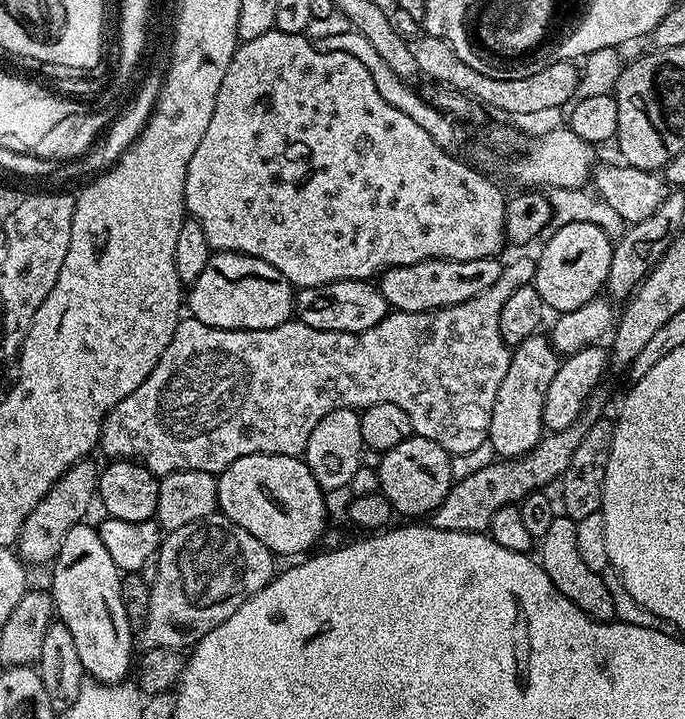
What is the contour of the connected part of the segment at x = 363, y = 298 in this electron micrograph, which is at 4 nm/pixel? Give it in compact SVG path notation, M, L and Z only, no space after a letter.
M335 280L322 286L299 289L294 296L294 316L314 330L361 332L370 330L388 316L390 309L379 287L367 280Z

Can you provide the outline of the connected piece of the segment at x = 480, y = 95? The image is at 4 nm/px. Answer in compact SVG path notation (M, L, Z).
M424 34L411 47L421 77L432 82L449 84L451 88L470 94L484 105L485 109L497 108L498 111L509 112L512 116L536 116L547 108L560 108L564 103L567 105L577 95L576 87L579 89L582 84L582 76L577 65L563 58L556 58L553 64L548 64L545 68L530 73L529 76L516 76L513 80L503 80L500 76L492 76L491 71L479 72L473 70L471 66L466 66L466 62L462 62L462 58L454 54L450 42L442 38Z

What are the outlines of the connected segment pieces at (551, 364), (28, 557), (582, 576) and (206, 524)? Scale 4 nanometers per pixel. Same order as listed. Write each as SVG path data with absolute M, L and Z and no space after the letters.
M544 334L526 338L526 342L515 345L511 353L510 370L506 370L502 386L498 386L498 398L494 402L488 427L487 443L491 444L493 453L500 458L524 456L540 445L540 437L546 432L544 395L546 390L550 390L550 382L554 382L554 374L562 363L552 347L551 339Z
M85 458L79 460L74 467L68 468L66 474L62 474L62 478L54 482L46 498L42 498L42 502L34 506L34 510L26 518L20 531L20 537L17 538L14 545L21 560L29 565L44 563L47 565L55 560L62 546L62 538L66 538L68 531L87 517L84 515L87 514L88 507L97 499L100 482L97 465L92 465L90 461L91 459Z
M563 514L556 515L554 522L550 522L550 530L546 530L546 534L539 537L538 552L539 548L540 568L546 570L550 582L554 582L554 586L558 586L558 590L562 594L566 594L566 598L570 598L570 602L574 602L574 606L578 606L578 610L582 610L592 620L601 622L616 620L614 598L610 598L610 590L606 590L603 575L590 570L590 566L586 566L586 562L582 562L582 554L578 551L575 520L571 520L569 516Z
M223 514L207 516L205 520L195 520L178 530L167 533L161 539L160 551L154 557L156 580L150 585L150 614L146 618L143 628L138 632L138 644L141 649L151 650L153 648L167 648L169 650L191 649L204 637L205 632L214 630L226 618L242 606L258 590L262 590L277 575L277 557L269 548L262 546L254 534L242 530L230 518Z

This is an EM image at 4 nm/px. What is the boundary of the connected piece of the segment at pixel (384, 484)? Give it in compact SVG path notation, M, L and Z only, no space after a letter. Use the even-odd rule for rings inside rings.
M413 434L406 438L406 442L398 442L394 450L386 450L379 457L378 475L380 477L379 491L383 492L386 499L390 502L393 513L400 512L404 518L424 518L438 507L446 498L446 494L453 486L452 479L452 456L438 442L430 442L430 438L422 438Z

